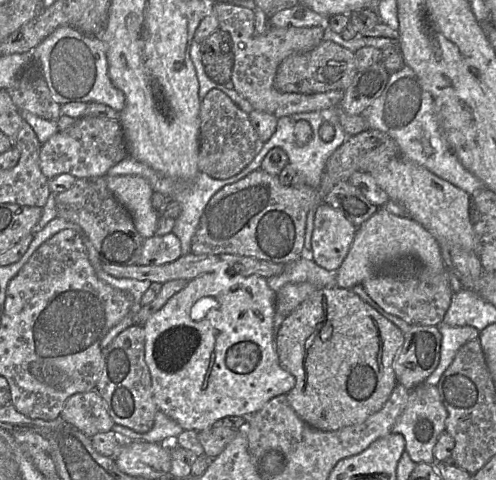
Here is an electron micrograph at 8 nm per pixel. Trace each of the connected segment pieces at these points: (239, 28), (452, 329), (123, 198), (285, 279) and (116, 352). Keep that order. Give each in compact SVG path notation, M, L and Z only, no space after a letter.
M214 2L211 12L218 20L219 29L226 32L233 45L233 68L231 74L231 85L233 89L244 99L246 99L253 109L268 114L272 114L277 119L297 113L321 112L329 108L338 107L345 91L332 90L316 94L283 93L275 88L275 75L280 64L294 53L307 52L318 46L323 41L324 28L269 28L268 31L259 35L255 32L255 14L251 9L236 6L225 2Z
M441 322L436 327L441 334L439 363L424 382L431 386L437 386L439 379L452 363L460 347L479 336L479 331L472 326L449 326Z
M104 176L114 197L128 210L139 234L147 239L156 233L159 220L151 203L154 193L149 182L140 176Z
M302 257L295 262L285 264L281 274L266 279L275 292L288 283L308 282L316 289L336 287L335 272L325 270L310 257Z
M132 325L117 335L110 345L102 350L102 363L102 372L96 385L96 391L104 400L113 422L138 433L146 433L151 430L158 407L153 397L149 368L145 362L145 334L143 327Z

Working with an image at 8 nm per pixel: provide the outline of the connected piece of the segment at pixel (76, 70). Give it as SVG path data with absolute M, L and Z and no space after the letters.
M60 26L35 48L34 53L50 94L57 103L96 102L120 112L125 106L125 97L112 84L106 51L106 44L100 36Z

